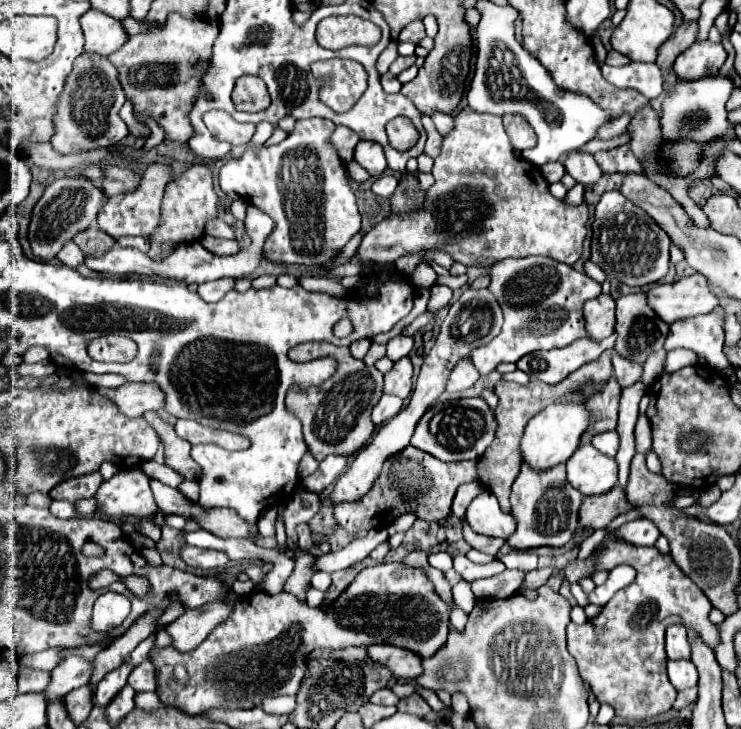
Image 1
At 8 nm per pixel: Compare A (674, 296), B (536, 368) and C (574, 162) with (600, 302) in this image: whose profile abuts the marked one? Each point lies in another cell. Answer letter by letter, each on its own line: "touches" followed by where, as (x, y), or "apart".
A: apart
B: touches (599, 339)
C: apart

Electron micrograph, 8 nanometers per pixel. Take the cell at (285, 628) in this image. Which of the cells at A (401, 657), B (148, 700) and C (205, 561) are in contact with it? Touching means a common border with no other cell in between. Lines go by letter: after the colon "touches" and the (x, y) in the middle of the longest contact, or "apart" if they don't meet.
A: touches (397, 646)
B: touches (159, 700)
C: apart

